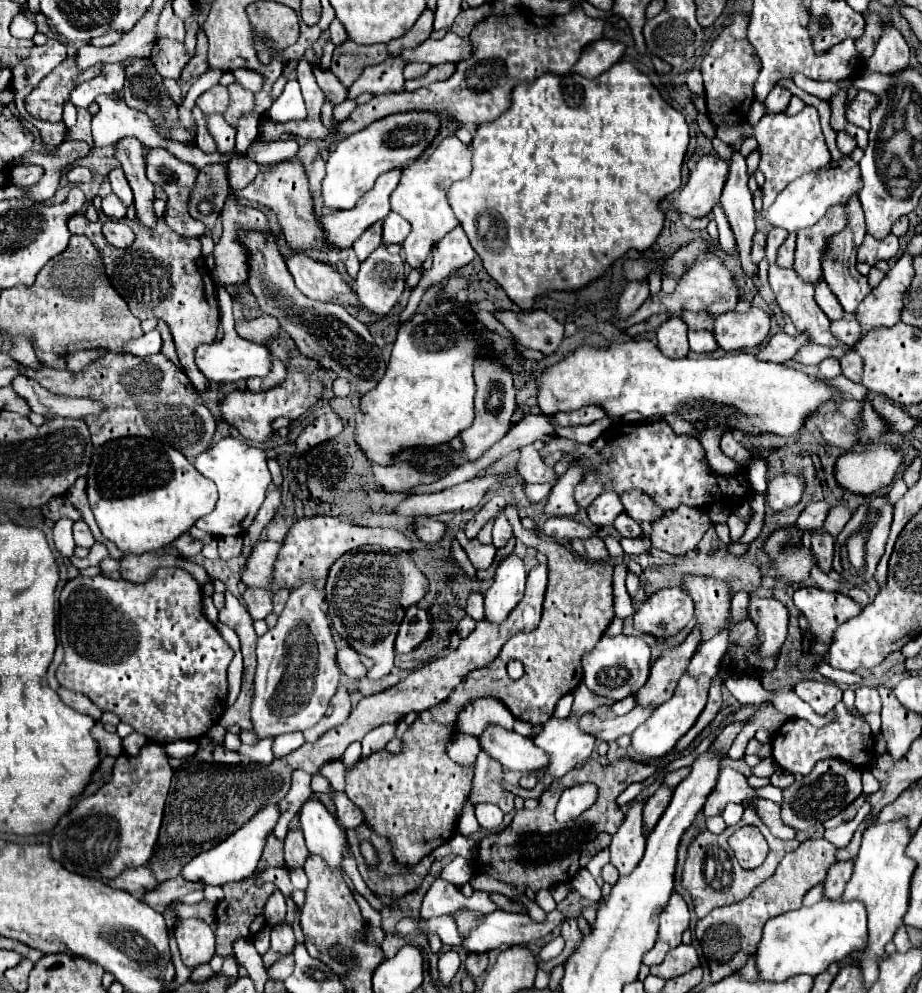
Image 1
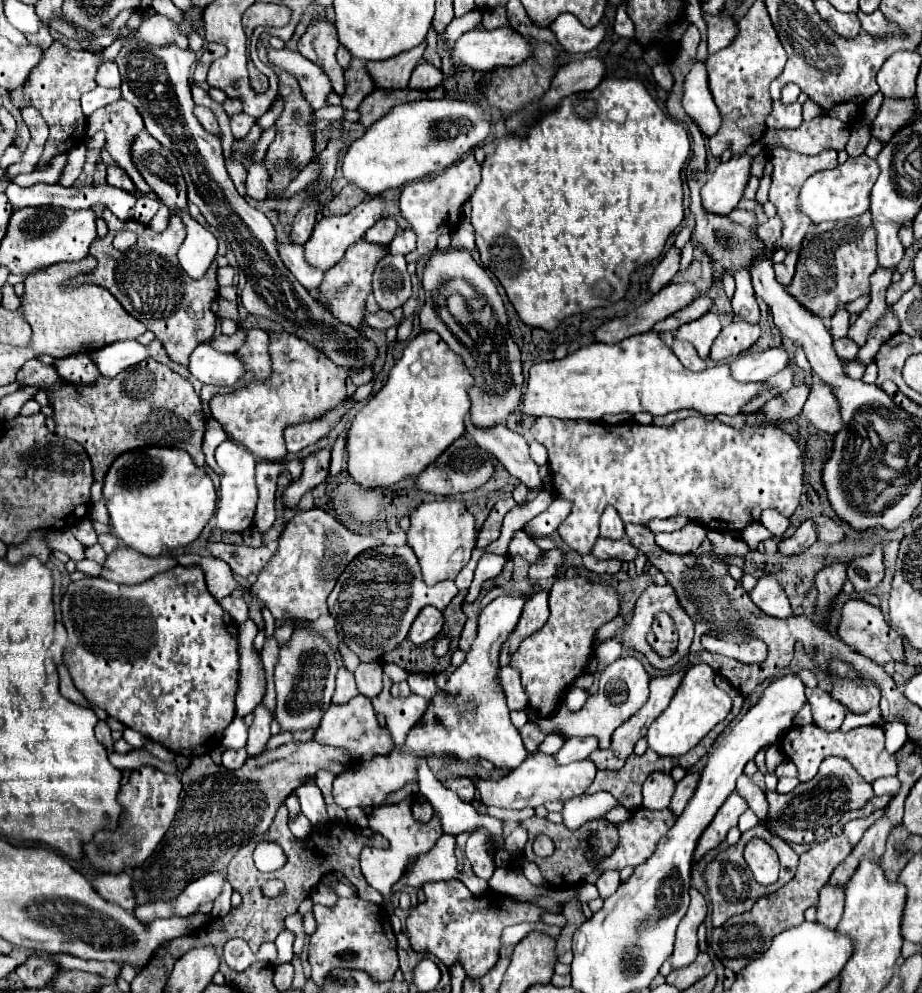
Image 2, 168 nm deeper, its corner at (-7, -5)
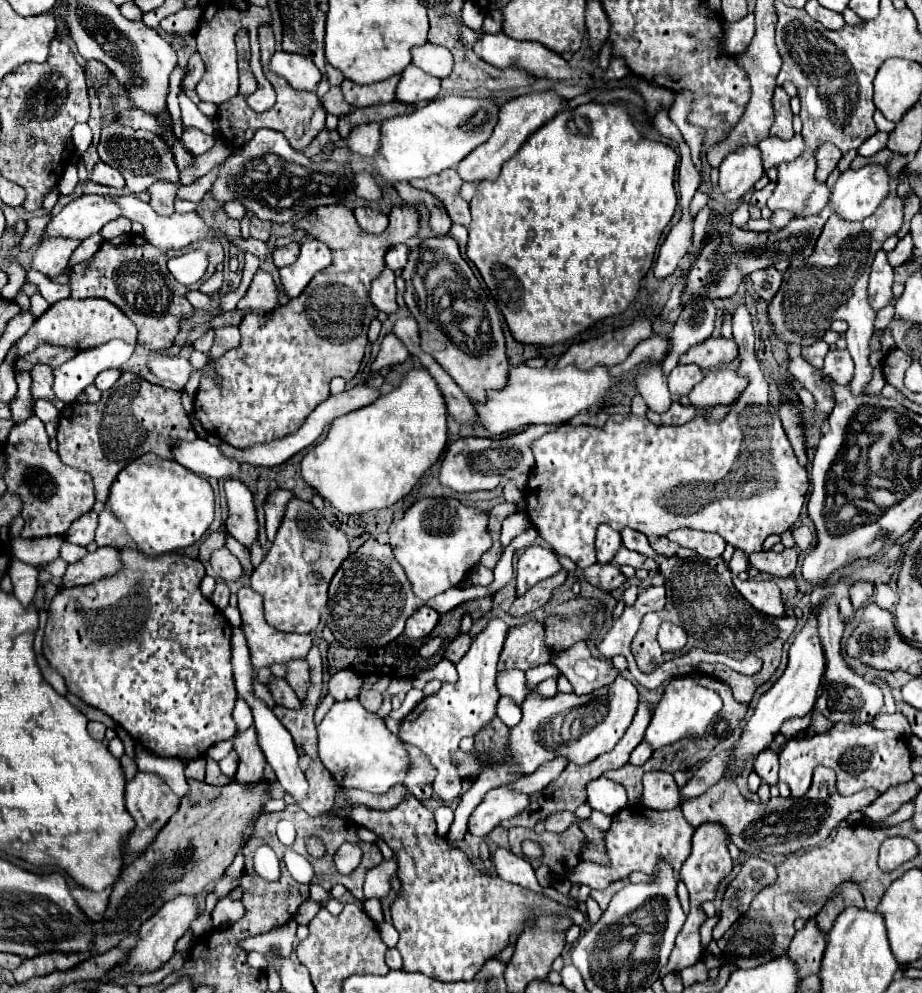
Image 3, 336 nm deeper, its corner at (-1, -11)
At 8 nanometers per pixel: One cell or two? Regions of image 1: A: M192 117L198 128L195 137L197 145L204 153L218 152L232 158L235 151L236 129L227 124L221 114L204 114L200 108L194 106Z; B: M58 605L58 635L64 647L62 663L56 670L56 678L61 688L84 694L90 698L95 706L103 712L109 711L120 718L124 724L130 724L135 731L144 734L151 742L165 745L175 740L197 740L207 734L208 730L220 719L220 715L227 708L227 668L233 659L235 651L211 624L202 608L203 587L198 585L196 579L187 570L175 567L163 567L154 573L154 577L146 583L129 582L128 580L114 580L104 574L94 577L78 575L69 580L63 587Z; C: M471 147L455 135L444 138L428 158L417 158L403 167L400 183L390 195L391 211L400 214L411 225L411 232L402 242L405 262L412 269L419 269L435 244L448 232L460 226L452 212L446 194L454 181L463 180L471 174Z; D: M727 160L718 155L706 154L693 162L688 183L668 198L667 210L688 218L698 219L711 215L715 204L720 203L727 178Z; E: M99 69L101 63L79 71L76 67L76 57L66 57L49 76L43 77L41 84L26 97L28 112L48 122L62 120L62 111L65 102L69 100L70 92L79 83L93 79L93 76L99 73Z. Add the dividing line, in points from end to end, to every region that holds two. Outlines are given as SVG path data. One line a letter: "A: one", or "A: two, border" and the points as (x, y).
A: two, border (204, 114), (203, 117), (207, 131), (215, 143), (217, 151)
B: one
C: one
D: one
E: one

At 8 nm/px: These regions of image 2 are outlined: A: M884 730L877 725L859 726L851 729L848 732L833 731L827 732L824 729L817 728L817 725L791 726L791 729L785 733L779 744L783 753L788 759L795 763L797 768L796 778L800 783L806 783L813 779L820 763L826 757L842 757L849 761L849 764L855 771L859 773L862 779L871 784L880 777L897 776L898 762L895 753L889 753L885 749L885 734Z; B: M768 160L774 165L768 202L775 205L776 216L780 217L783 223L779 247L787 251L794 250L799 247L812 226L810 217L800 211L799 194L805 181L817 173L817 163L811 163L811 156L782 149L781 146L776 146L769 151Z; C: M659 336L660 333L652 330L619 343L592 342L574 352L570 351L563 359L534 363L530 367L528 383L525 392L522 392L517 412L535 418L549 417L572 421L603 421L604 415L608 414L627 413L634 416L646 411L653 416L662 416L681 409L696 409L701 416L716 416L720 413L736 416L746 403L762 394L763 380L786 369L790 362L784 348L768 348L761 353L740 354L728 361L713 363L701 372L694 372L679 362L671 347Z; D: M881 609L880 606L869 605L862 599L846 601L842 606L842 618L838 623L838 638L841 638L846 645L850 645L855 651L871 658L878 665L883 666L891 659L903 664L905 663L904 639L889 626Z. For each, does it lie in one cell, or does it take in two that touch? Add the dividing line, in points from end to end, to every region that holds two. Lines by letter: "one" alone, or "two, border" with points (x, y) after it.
A: one
B: one
C: two, border (727, 361), (729, 375), (734, 380), (742, 383), (751, 381), (761, 382)
D: one

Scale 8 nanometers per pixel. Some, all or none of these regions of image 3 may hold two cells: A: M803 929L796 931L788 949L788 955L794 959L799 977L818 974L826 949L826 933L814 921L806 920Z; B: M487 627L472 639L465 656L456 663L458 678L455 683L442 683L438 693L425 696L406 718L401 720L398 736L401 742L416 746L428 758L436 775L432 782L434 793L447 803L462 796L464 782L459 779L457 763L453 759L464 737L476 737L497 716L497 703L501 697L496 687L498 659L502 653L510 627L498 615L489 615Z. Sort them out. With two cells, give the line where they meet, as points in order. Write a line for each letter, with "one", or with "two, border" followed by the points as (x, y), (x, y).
A: one
B: one

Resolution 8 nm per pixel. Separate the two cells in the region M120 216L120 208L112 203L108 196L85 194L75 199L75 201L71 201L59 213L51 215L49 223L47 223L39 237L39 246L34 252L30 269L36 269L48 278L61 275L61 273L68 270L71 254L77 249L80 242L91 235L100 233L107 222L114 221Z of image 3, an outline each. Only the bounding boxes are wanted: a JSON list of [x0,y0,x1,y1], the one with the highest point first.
[[38,194,120,243],[31,239,80,278]]

